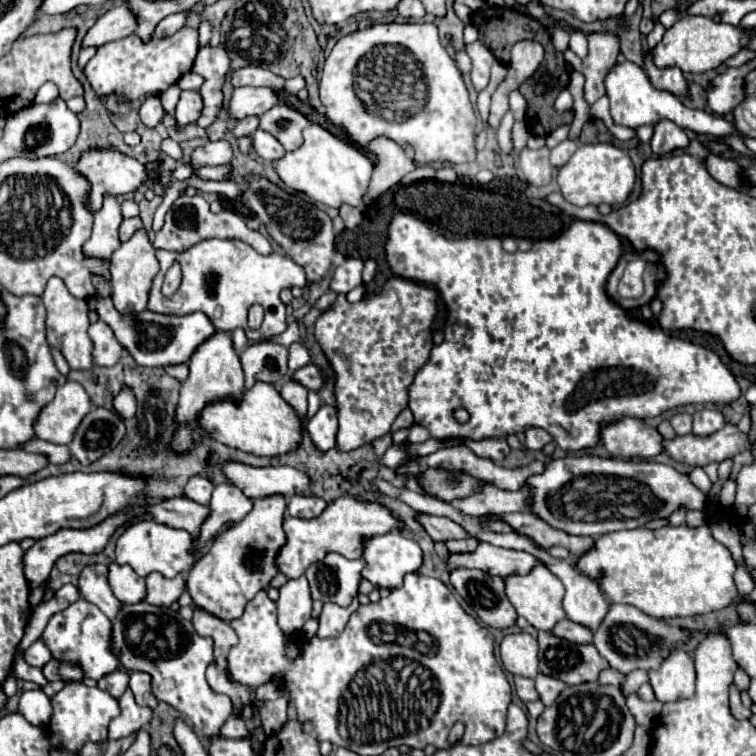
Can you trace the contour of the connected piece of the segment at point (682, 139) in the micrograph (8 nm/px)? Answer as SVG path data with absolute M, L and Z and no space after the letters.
M665 119L655 125L655 133L651 139L651 151L655 155L667 155L673 153L675 149L685 149L687 145L689 145L687 133L673 121Z

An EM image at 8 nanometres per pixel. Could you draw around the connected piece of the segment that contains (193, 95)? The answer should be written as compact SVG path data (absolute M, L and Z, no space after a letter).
M181 91L181 99L175 107L175 121L179 125L195 123L201 115L201 109L203 109L203 99L197 91Z

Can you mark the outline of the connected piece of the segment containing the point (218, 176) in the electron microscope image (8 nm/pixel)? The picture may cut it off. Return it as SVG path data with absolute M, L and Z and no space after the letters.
M219 165L219 167L203 167L203 169L199 169L197 171L197 175L199 177L203 177L203 179L215 179L215 181L223 181L225 179L225 175L229 173L229 165Z

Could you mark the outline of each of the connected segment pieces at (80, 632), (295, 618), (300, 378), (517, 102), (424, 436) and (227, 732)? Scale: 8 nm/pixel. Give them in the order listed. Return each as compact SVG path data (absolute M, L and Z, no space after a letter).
M79 599L73 605L69 605L65 611L55 613L45 627L41 641L51 649L55 659L79 663L89 679L97 681L119 667L119 657L113 651L113 643L111 643L111 621L101 613L97 605L85 599Z
M305 575L297 579L289 579L279 589L279 593L281 593L277 601L279 627L287 635L297 635L303 623L311 617L311 607L313 607L313 599L311 599L311 591Z
M313 363L297 369L297 371L291 375L291 379L297 381L297 383L301 383L301 385L307 387L307 389L319 389L319 387L323 385L323 375L321 375L319 367L315 367Z
M513 91L509 95L509 101L511 101L511 111L515 115L517 121L525 119L527 113L527 102L523 95L519 91Z
M413 425L411 429L409 429L409 437L407 437L407 441L411 441L411 443L423 443L423 441L427 441L429 439L429 431L425 429L425 427L421 427L421 425Z
M233 715L233 717L227 721L227 725L223 725L223 729L221 729L219 735L221 735L221 737L231 737L231 739L245 739L245 737L249 737L251 733L249 733L249 729L245 727L245 723L241 721L241 717L239 717L239 715Z

